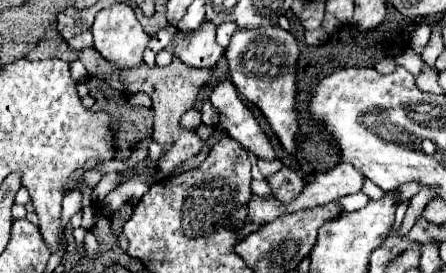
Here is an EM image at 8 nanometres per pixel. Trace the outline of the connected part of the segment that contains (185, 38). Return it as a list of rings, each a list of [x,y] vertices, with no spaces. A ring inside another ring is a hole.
[[[208,20],[202,22],[202,30],[196,32],[176,32],[174,54],[192,68],[214,68],[224,48],[214,38],[216,26]]]

